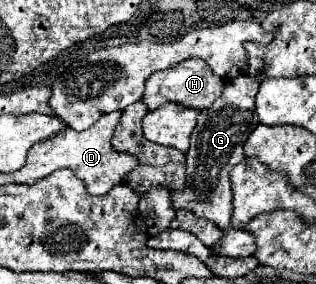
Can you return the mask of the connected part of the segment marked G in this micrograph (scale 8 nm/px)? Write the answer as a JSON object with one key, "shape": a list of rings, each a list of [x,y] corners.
{"shape":[[[250,76],[234,78],[226,82],[222,96],[208,108],[198,114],[198,124],[192,132],[190,150],[186,154],[186,186],[180,192],[172,194],[174,208],[184,208],[198,214],[204,220],[210,220],[220,230],[230,226],[232,216],[232,188],[230,188],[230,170],[244,160],[244,142],[246,136],[256,128],[254,96],[258,92],[258,82]]]}

